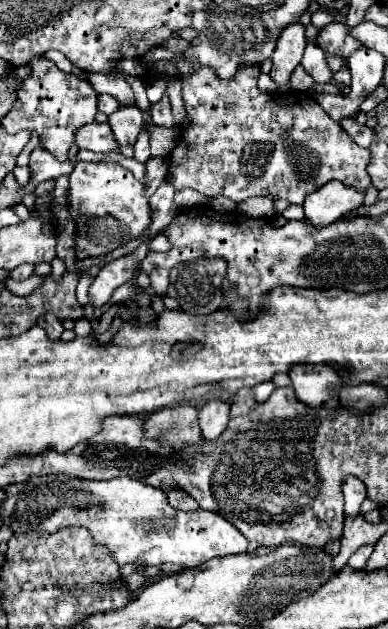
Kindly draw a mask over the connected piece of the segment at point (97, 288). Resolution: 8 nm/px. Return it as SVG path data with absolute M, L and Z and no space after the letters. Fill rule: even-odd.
M142 244L134 254L122 256L122 258L114 260L114 262L102 266L100 272L98 272L98 276L94 278L94 282L88 288L90 304L94 308L104 306L118 286L122 286L122 284L126 284L126 282L132 280L136 268L140 266L140 262L144 260L146 254L148 254L148 246Z

